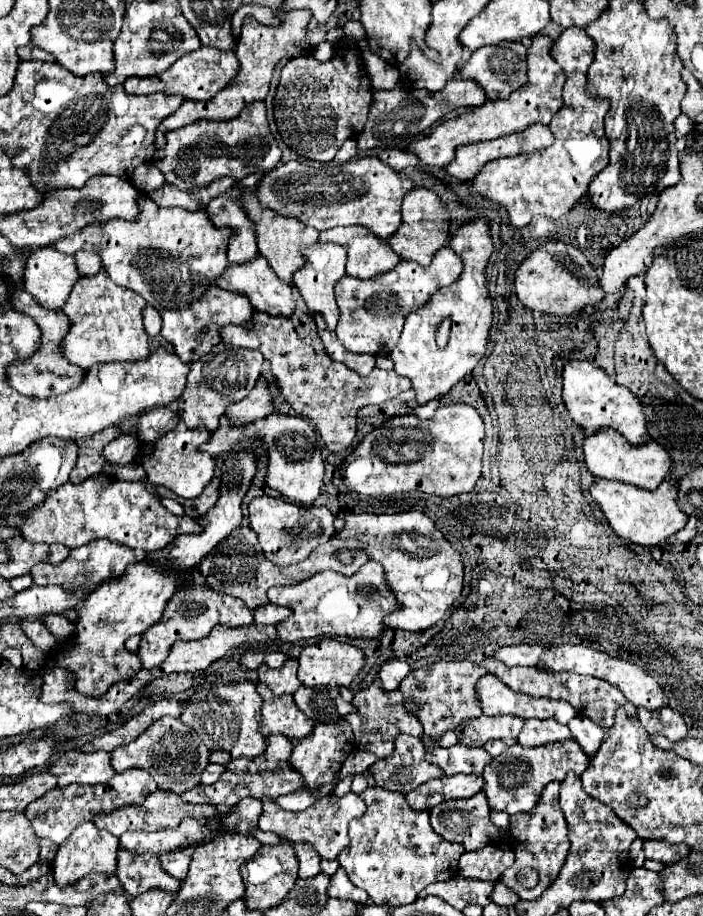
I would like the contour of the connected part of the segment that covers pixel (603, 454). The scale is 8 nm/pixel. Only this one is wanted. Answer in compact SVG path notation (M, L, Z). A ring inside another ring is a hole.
M605 429L593 437L587 437L583 451L585 451L585 465L597 479L631 483L647 491L655 491L661 485L661 481L673 471L673 459L659 443L649 439L641 447L633 447L625 437L617 435L617 431L613 429Z

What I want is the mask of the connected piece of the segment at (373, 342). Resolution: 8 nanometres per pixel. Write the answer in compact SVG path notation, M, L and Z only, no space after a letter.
M443 247L429 267L421 267L415 261L401 261L393 271L377 275L373 279L359 279L343 275L335 283L335 297L341 309L337 323L337 337L353 353L389 355L399 341L405 325L405 317L427 305L431 295L441 287L451 285L459 279L463 263L451 247Z

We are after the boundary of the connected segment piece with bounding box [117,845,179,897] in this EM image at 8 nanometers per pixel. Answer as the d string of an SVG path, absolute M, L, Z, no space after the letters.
M119 845L117 849L117 877L129 895L141 895L153 887L163 887L165 891L179 891L179 881L161 871L157 855L133 855Z

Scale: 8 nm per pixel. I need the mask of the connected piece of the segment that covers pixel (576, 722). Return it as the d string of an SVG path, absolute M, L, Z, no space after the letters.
M575 717L569 723L569 729L573 733L573 739L581 745L581 749L589 755L595 757L595 753L599 751L601 743L605 741L605 731L603 727L599 727L597 723L593 723L587 717Z

